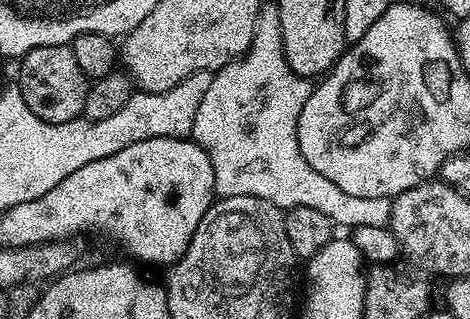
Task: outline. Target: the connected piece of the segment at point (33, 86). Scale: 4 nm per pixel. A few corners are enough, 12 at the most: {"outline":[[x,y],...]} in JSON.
{"outline":[[70,44],[33,47],[17,88],[45,123],[83,117],[89,78]]}

